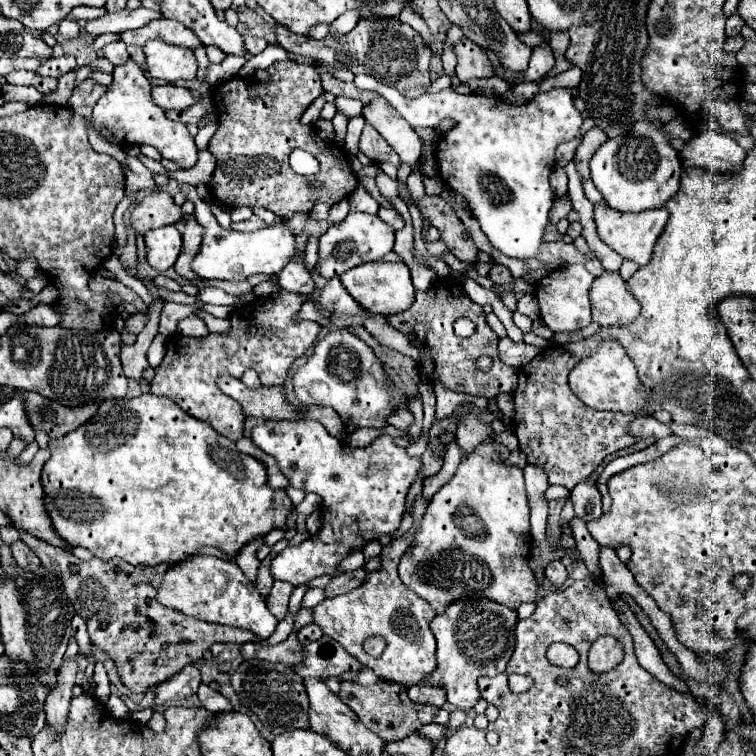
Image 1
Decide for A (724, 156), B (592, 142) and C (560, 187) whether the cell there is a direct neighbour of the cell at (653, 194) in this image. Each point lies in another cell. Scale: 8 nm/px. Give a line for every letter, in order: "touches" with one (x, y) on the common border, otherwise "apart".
A: touches (681, 160)
B: touches (592, 156)
C: apart

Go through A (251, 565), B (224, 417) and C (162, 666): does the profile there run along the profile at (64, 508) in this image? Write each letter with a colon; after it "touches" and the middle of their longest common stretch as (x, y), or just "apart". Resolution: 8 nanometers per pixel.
A: touches (248, 541)
B: touches (191, 415)
C: touches (130, 562)

